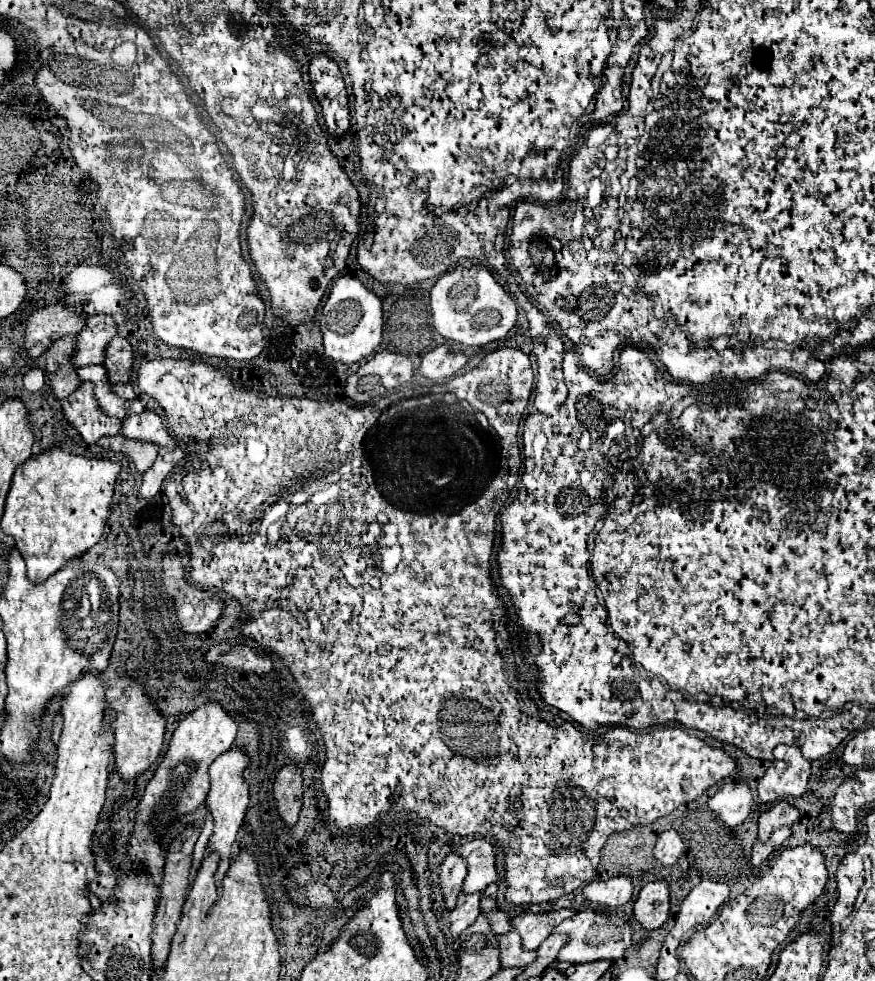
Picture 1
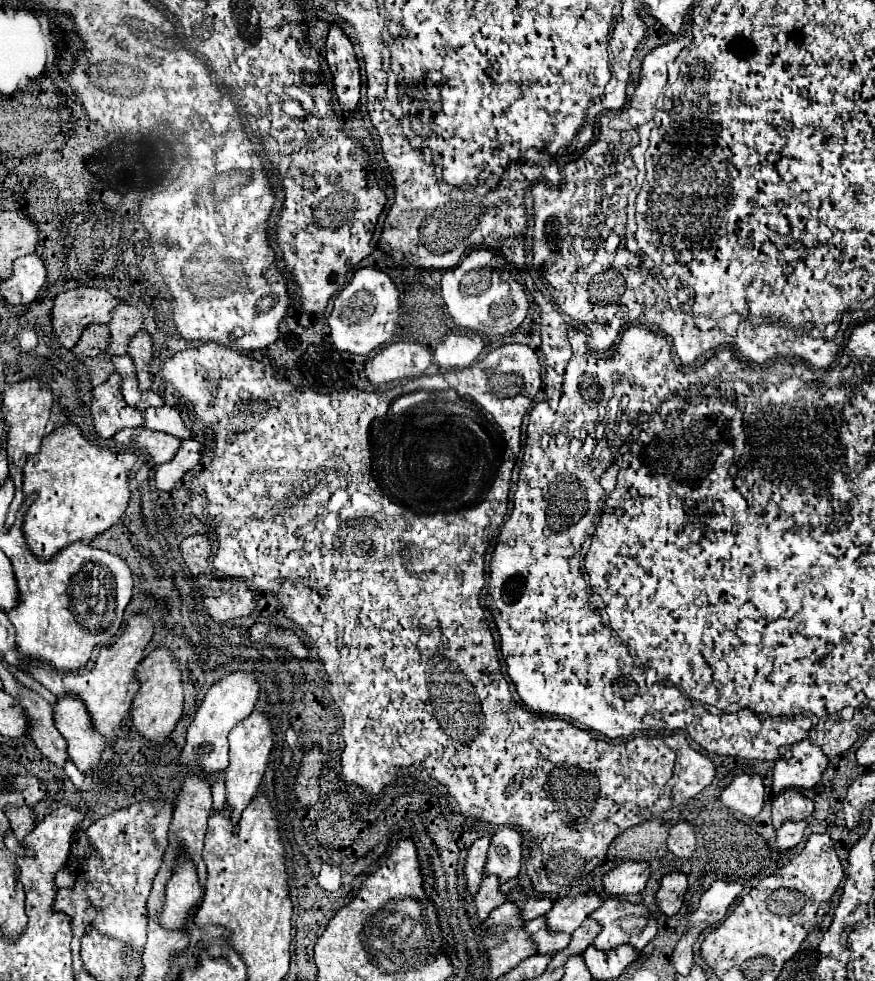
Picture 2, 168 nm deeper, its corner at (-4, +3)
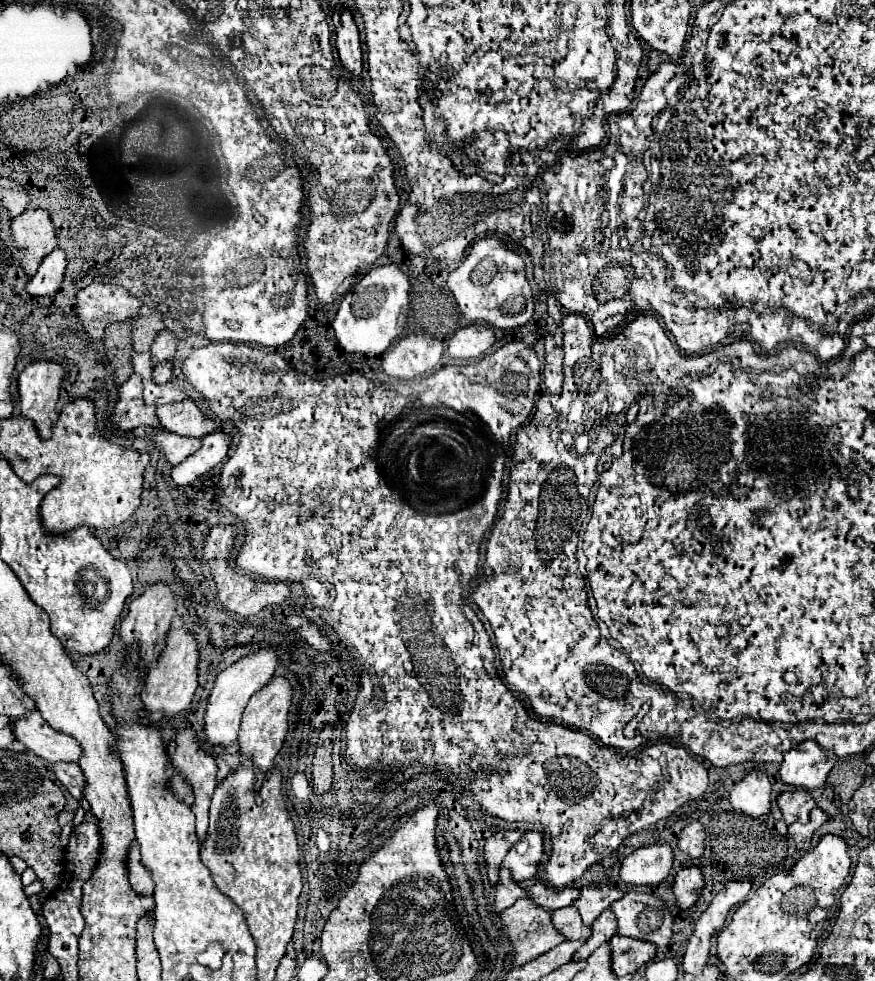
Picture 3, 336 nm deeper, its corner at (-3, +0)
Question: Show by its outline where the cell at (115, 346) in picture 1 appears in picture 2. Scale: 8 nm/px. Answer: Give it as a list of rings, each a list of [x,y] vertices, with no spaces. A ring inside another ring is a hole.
[[[147,330],[137,332],[131,342],[129,342],[129,356],[135,362],[137,368],[137,378],[139,378],[139,388],[149,390],[151,388],[151,360],[153,360],[153,338]]]

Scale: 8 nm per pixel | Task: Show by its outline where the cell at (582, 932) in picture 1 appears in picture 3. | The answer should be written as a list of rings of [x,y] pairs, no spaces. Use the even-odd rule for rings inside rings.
[[[626,893],[610,911],[616,915],[618,935],[666,947],[672,937],[672,915],[666,905],[646,893]]]

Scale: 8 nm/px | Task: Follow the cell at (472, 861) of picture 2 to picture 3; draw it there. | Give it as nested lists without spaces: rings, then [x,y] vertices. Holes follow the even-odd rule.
[[[508,829],[508,831],[500,831],[500,833],[486,839],[486,843],[484,843],[484,863],[486,863],[488,877],[490,877],[492,885],[498,883],[498,865],[502,863],[504,855],[520,839],[522,833],[524,833],[522,829],[520,829],[520,833],[518,833],[518,829]]]

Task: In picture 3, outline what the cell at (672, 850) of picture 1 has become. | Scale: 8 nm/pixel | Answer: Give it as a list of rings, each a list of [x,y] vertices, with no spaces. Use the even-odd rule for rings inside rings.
[[[698,821],[686,825],[678,837],[678,849],[684,851],[688,857],[700,857],[704,851],[704,839],[706,833]]]

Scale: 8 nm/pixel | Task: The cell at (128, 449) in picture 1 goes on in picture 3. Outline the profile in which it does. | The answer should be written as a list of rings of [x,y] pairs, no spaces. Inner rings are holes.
[[[156,431],[154,439],[160,445],[160,449],[170,465],[178,465],[188,455],[192,455],[200,449],[200,439],[184,439],[184,437],[172,435],[168,431]]]

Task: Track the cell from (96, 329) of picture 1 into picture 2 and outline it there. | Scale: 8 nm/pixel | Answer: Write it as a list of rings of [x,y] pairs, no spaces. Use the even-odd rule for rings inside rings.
[[[121,304],[113,310],[113,320],[109,322],[111,330],[111,344],[107,352],[111,356],[127,354],[129,340],[143,328],[143,314],[135,306]]]

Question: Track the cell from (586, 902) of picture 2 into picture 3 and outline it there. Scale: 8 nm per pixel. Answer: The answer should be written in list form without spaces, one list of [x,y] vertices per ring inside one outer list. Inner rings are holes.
[[[584,887],[580,891],[580,897],[572,903],[572,907],[578,909],[582,923],[586,927],[590,927],[594,923],[594,919],[622,895],[624,895],[622,891],[610,889],[610,887]]]

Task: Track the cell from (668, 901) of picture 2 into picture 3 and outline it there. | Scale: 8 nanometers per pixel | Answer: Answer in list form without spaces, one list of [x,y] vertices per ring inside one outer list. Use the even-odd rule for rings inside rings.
[[[686,867],[680,869],[678,875],[674,877],[674,897],[676,897],[676,907],[680,909],[688,909],[696,903],[696,899],[700,897],[700,891],[704,887],[704,877],[702,871],[698,867]]]

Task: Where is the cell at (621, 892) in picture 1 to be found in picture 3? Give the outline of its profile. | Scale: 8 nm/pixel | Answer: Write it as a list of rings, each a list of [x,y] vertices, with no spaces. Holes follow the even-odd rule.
[[[666,843],[646,845],[630,853],[620,865],[620,879],[626,885],[658,885],[672,867],[672,849]]]

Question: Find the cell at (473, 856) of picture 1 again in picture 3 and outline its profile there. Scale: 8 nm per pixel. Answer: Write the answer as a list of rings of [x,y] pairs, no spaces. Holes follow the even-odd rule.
[[[528,831],[508,851],[500,869],[510,869],[514,881],[524,881],[534,877],[540,859],[542,859],[542,833]]]

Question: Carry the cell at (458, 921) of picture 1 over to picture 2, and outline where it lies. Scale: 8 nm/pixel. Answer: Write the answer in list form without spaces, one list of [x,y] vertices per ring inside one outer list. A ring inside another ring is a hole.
[[[485,876],[481,890],[475,896],[475,906],[477,906],[477,914],[481,920],[487,920],[487,916],[491,914],[491,910],[495,910],[497,906],[501,906],[503,902],[507,902],[507,894],[503,894],[499,890],[499,880],[497,876]]]

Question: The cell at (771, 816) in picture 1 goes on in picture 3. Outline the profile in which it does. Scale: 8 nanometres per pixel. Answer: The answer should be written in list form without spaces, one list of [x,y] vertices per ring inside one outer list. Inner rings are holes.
[[[802,789],[800,791],[786,791],[786,793],[778,795],[776,801],[778,801],[784,823],[788,823],[788,825],[794,821],[806,823],[810,811],[816,807],[812,795],[808,791],[802,791]]]

